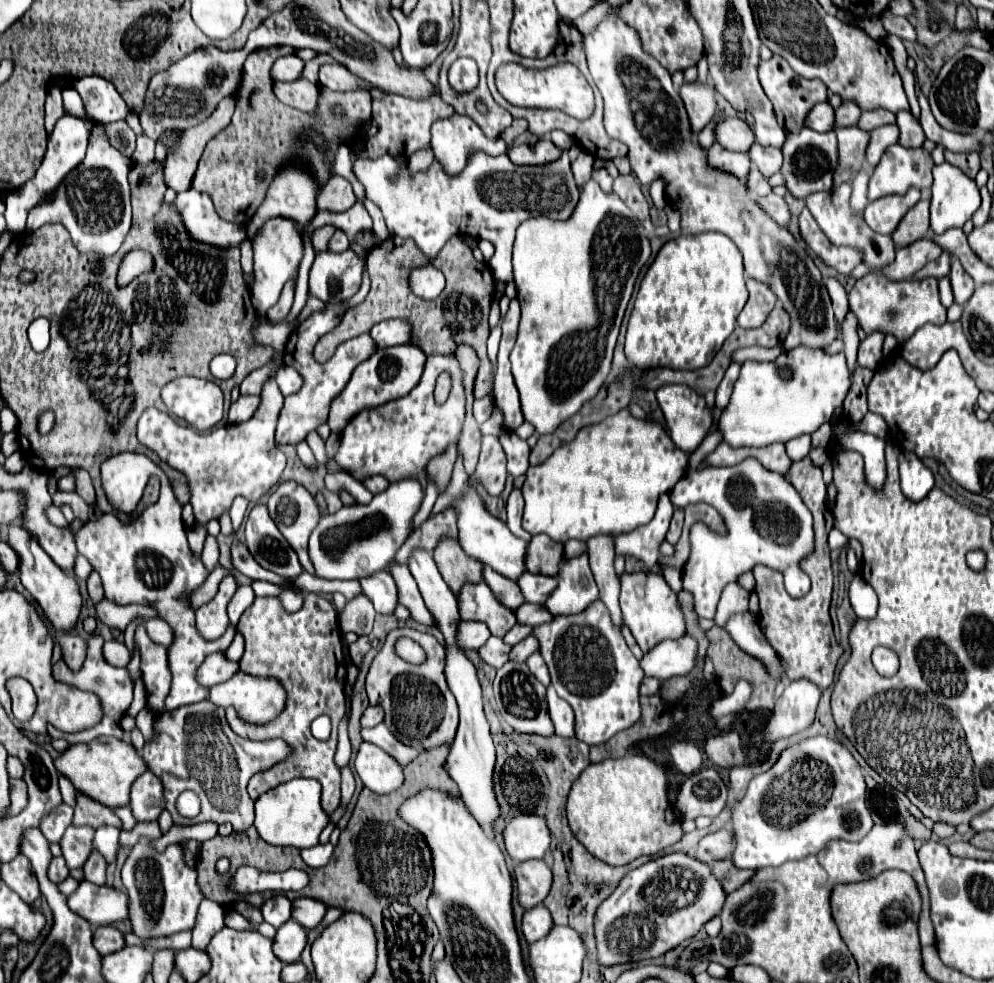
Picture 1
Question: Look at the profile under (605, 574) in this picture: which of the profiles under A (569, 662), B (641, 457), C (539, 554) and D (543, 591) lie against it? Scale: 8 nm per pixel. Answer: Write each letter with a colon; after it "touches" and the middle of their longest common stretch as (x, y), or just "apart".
A: touches (608, 613)
B: touches (600, 534)
C: apart
D: apart

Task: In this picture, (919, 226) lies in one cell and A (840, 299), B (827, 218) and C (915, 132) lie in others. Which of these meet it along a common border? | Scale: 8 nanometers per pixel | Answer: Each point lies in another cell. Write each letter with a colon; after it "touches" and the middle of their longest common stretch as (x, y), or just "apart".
A: apart
B: touches (893, 241)
C: apart

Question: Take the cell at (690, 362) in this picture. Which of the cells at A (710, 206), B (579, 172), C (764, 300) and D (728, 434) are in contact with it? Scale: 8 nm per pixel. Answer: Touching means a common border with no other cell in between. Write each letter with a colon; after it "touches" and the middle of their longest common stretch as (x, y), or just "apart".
A: touches (729, 239)
B: apart
C: touches (745, 302)
D: apart

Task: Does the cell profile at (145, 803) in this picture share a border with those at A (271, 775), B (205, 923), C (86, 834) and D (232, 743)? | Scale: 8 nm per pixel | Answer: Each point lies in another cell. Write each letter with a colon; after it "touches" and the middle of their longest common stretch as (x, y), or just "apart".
A: apart
B: apart
C: apart
D: touches (161, 783)

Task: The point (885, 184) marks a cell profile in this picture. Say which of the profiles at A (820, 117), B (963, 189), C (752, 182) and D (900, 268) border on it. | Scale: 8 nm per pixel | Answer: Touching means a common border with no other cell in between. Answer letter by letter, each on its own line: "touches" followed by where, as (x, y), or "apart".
A: apart
B: touches (932, 178)
C: apart
D: apart

